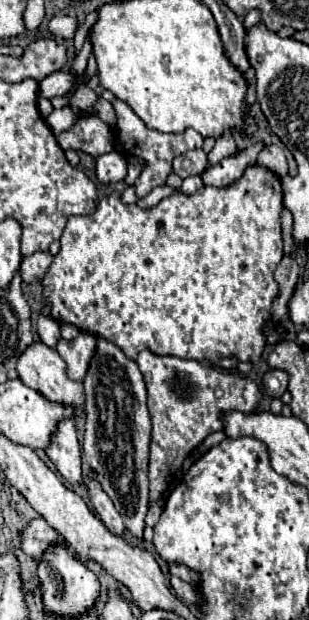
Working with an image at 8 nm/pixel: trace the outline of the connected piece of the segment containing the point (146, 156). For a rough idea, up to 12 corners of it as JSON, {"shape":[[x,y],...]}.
{"shape":[[125,101],[117,111],[123,157],[145,161],[135,181],[137,197],[165,185],[171,161],[203,147],[203,137],[157,133]]}

